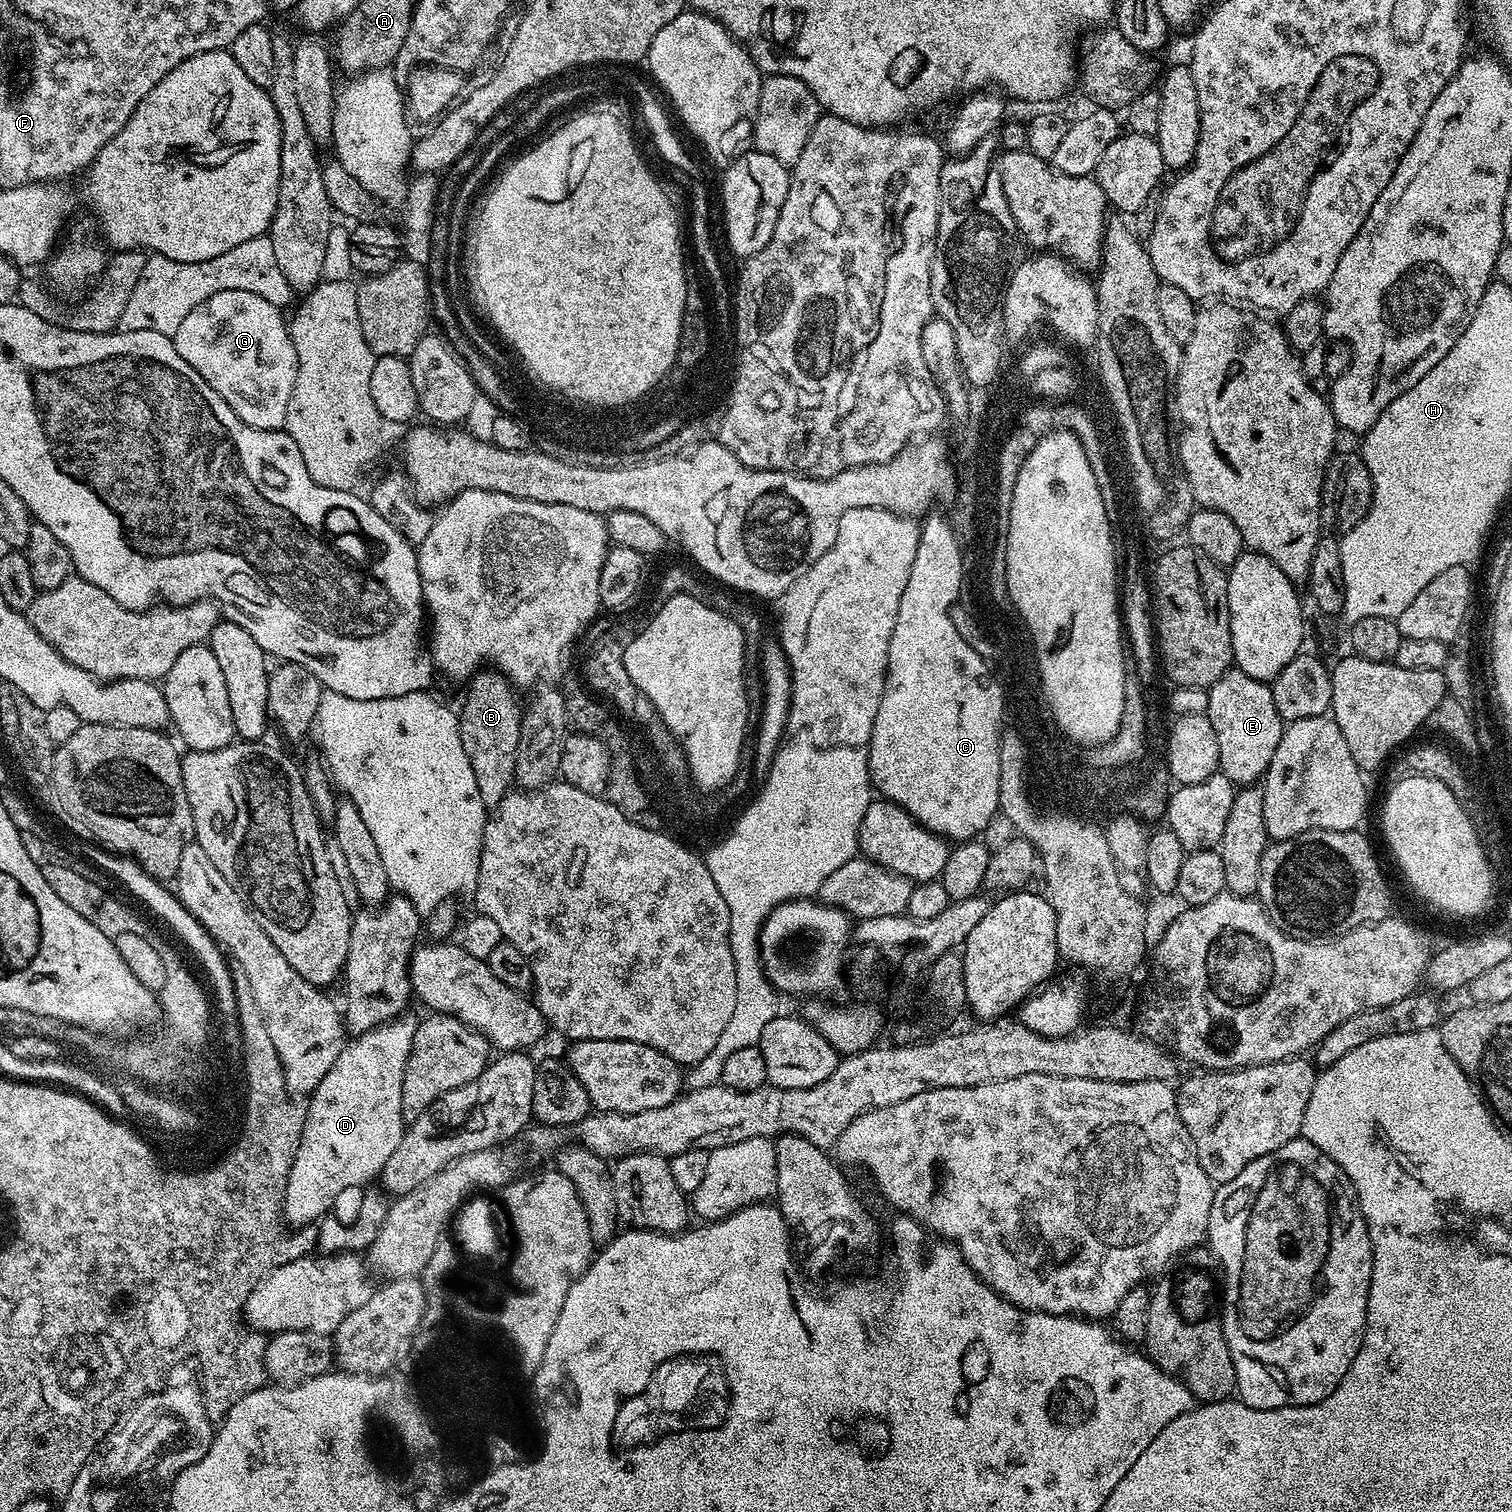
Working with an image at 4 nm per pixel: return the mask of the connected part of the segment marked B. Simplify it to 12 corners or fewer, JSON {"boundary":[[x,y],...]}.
{"boundary":[[480,670],[459,709],[462,750],[485,809],[516,779],[522,704]]}

